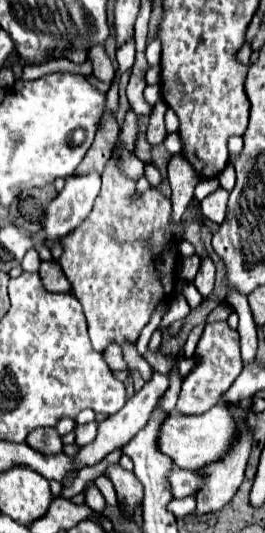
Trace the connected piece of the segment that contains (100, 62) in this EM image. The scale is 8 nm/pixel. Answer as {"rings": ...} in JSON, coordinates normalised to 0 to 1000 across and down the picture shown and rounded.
{"rings":[[[351,86],[340,90],[336,109],[355,126],[362,146],[374,146],[381,154],[419,154],[426,143],[434,143],[434,128],[426,128],[423,114],[408,107],[392,86]]]}

